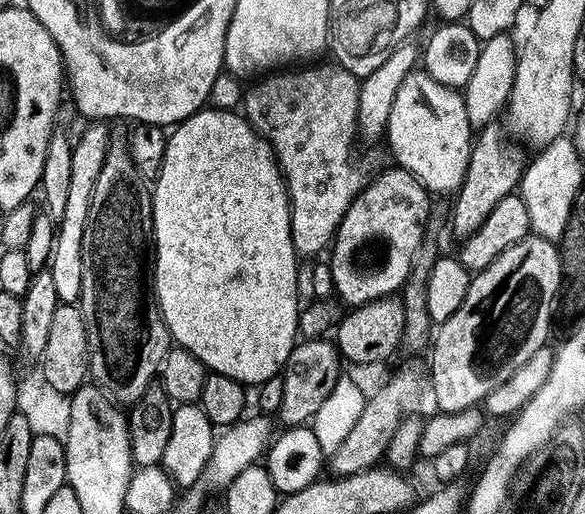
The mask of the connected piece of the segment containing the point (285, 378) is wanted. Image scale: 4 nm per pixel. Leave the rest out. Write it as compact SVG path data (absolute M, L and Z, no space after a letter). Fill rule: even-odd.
M304 339L290 351L279 377L282 399L278 412L281 426L307 426L342 375L340 350L328 339Z

